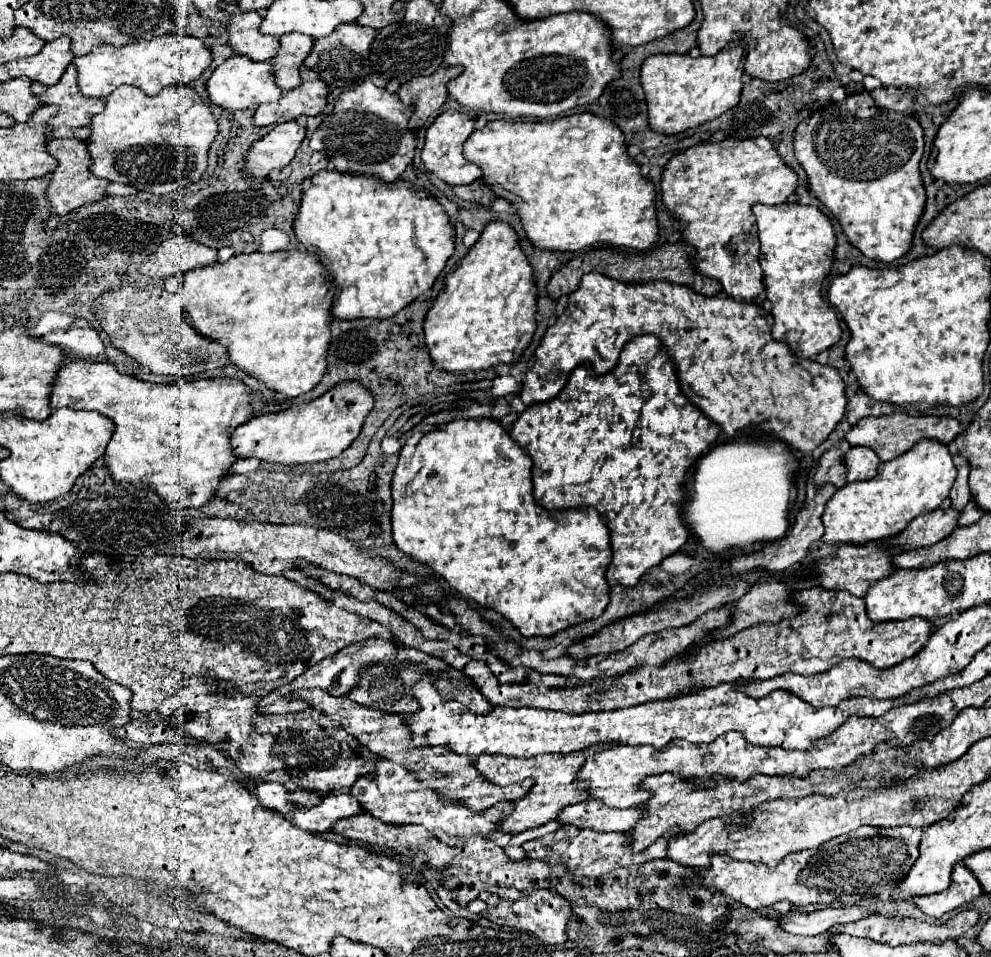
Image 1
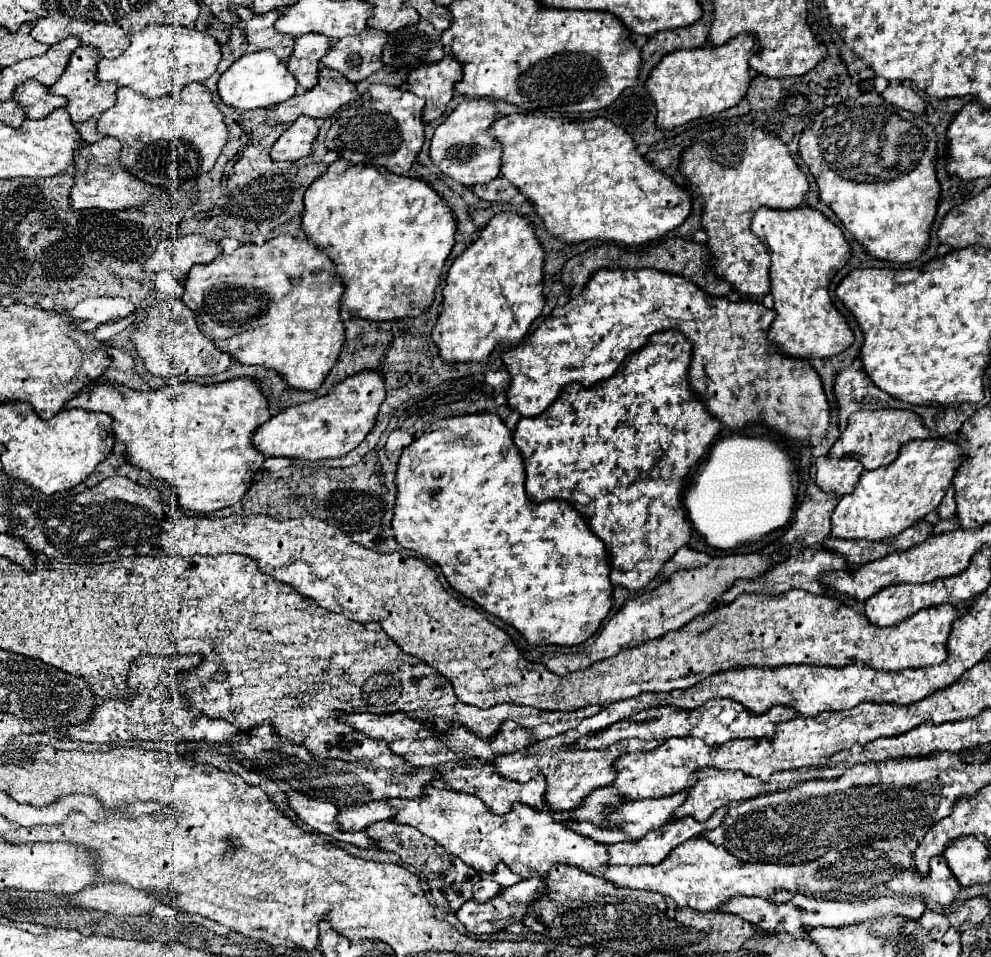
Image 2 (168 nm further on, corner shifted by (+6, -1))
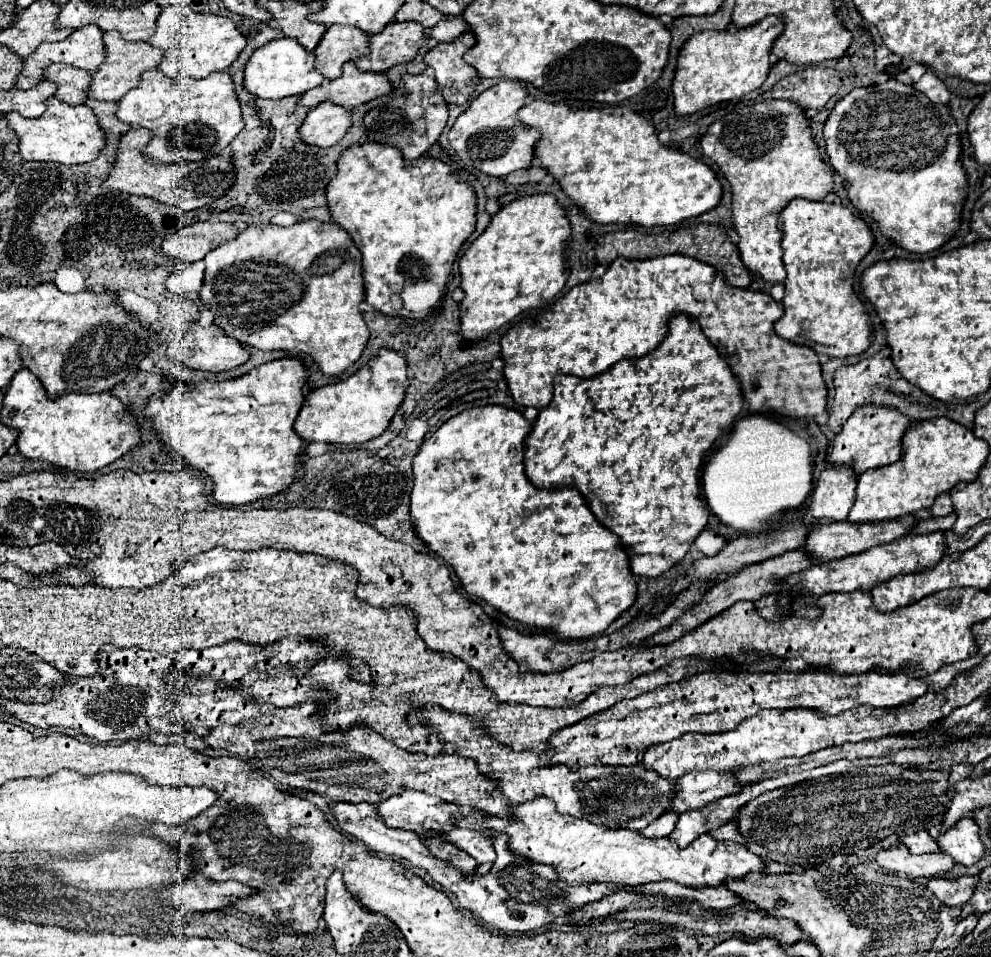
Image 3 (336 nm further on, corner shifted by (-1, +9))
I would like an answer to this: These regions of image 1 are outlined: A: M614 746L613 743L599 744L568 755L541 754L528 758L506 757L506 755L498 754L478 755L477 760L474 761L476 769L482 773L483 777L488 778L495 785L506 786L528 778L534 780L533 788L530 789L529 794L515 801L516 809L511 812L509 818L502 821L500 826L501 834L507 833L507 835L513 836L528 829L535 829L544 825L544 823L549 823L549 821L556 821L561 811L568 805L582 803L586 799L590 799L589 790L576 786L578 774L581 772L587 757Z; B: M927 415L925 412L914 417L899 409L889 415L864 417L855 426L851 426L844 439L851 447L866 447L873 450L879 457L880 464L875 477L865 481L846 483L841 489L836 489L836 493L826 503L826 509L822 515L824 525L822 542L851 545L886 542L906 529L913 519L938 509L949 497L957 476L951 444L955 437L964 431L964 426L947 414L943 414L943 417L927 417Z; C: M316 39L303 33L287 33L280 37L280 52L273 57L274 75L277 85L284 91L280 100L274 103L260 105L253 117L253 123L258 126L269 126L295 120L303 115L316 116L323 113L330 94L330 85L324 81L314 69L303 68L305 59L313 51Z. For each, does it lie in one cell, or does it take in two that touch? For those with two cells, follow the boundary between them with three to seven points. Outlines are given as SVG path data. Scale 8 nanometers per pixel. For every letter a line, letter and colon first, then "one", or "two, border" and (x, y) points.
A: one
B: two, border (950, 446), (934, 438), (921, 438), (895, 458), (880, 462)
C: two, border (303, 68), (299, 72), (302, 79), (299, 86), (284, 92)

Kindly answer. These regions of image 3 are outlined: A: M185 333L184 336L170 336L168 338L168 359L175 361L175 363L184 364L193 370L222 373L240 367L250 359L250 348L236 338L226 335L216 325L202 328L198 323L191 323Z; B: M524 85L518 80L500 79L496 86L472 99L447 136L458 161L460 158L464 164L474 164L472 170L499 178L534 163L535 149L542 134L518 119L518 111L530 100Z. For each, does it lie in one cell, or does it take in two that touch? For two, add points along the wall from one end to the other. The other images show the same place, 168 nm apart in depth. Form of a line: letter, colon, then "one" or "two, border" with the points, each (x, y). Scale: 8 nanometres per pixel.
A: one
B: one

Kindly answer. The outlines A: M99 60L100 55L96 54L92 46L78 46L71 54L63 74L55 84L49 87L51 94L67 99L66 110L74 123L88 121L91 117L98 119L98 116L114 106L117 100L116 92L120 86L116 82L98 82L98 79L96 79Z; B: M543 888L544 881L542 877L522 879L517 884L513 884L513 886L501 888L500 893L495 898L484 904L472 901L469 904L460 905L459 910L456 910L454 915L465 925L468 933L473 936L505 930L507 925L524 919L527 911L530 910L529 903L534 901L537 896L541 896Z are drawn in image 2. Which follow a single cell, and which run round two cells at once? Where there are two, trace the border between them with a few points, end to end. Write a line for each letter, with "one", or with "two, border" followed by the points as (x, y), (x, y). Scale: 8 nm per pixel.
A: one
B: one

